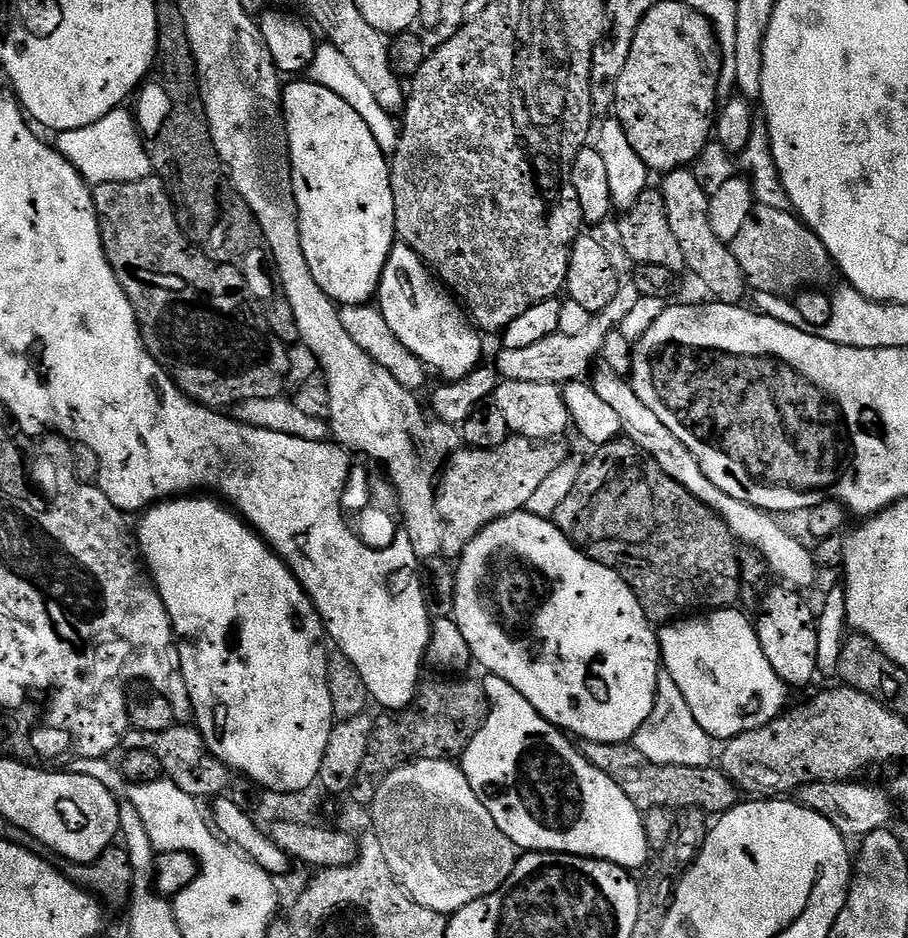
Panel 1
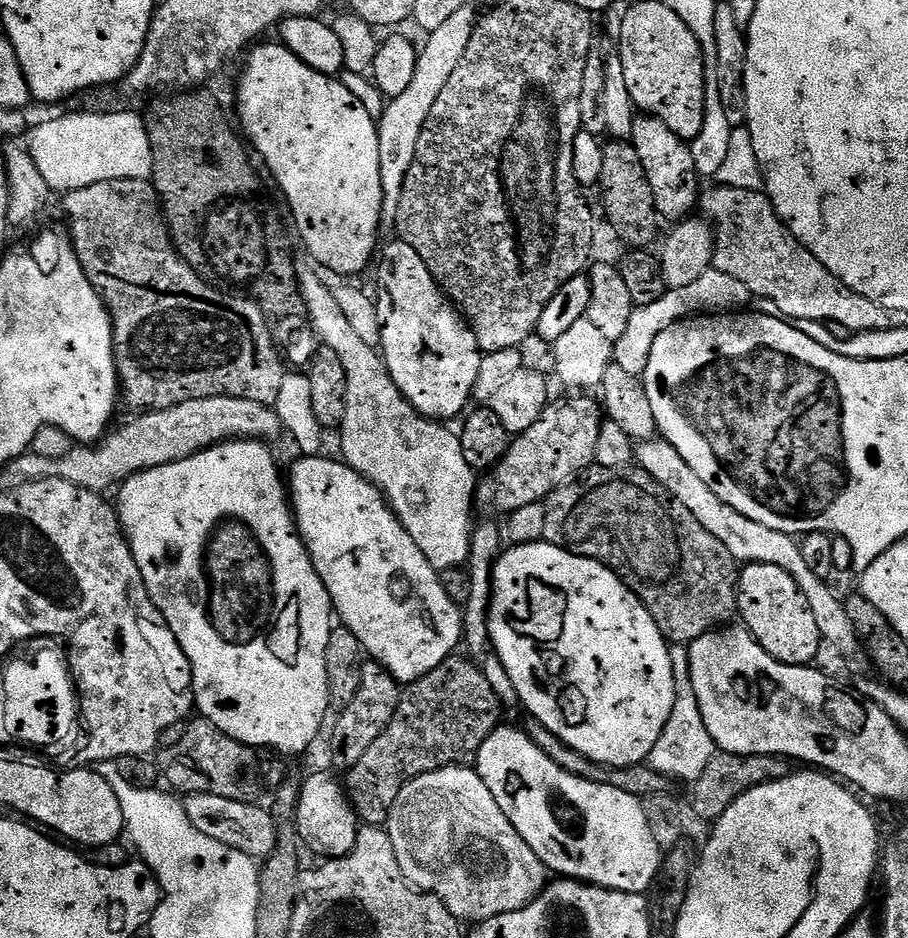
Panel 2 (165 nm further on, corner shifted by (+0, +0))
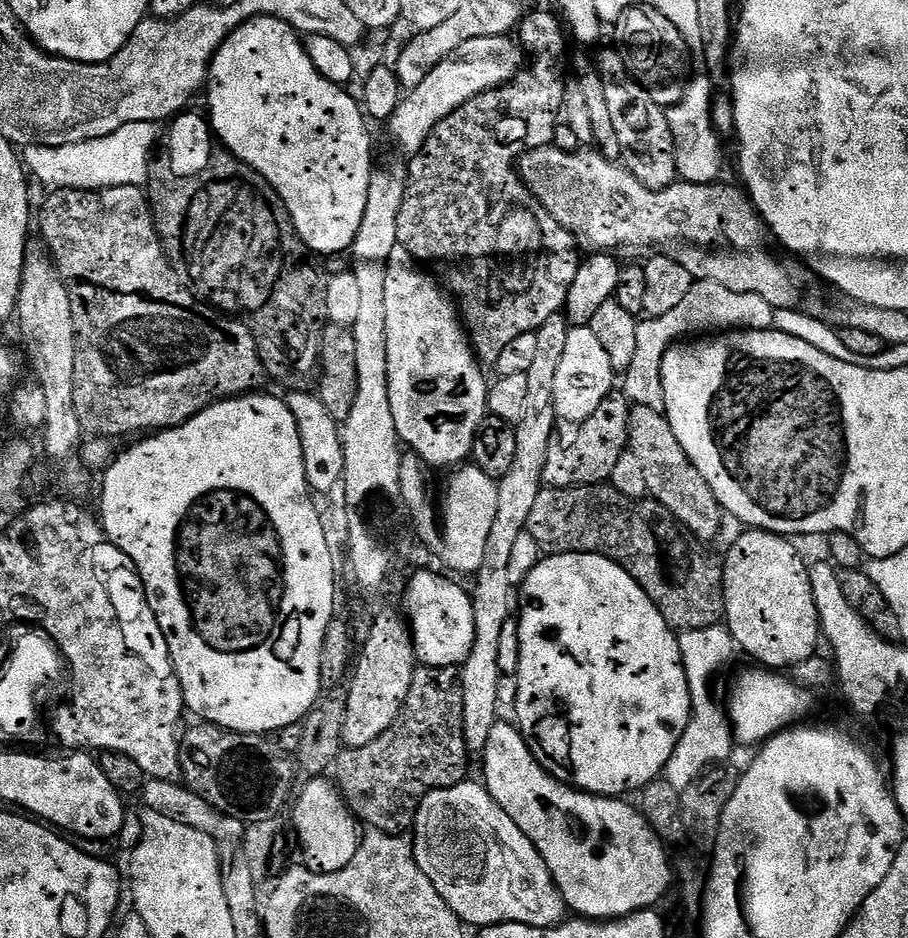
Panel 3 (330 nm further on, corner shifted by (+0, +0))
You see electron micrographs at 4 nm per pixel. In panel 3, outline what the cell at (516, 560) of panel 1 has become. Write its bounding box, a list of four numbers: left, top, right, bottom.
[516,554,692,797]

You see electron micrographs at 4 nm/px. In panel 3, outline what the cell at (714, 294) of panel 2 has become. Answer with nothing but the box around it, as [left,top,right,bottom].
[622,280,776,412]

